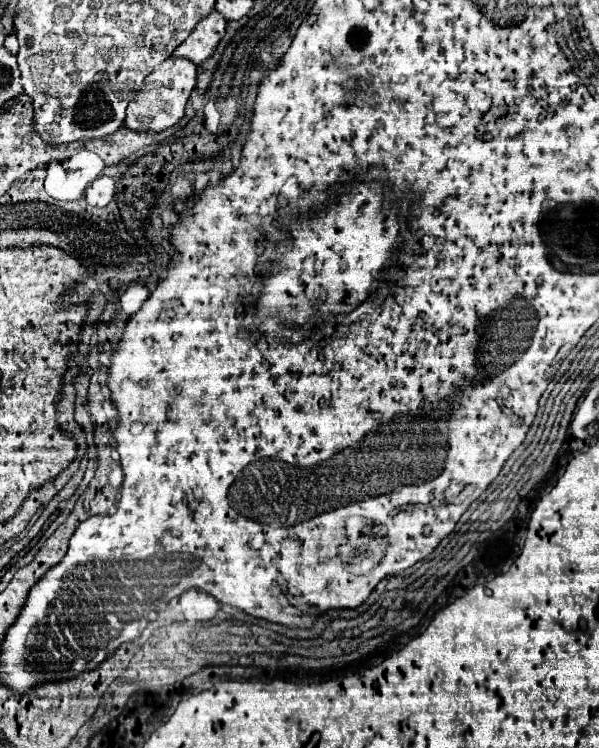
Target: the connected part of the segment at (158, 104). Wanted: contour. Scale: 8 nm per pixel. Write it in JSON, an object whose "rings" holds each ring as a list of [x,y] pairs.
{"rings":[[[164,60],[164,64],[154,68],[144,86],[136,92],[134,100],[128,104],[124,126],[132,132],[164,132],[176,126],[184,118],[184,108],[192,90],[196,88],[196,80],[196,68],[190,64],[190,60]]]}

